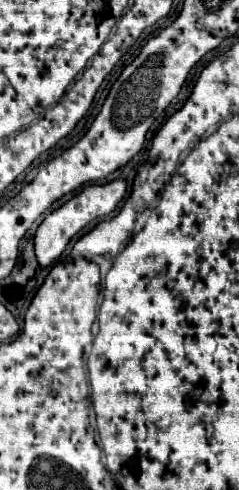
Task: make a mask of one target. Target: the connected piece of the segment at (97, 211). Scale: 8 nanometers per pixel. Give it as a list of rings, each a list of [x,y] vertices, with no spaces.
[[[112,180],[108,184],[94,184],[94,186],[86,186],[82,192],[78,192],[76,196],[72,196],[68,202],[64,202],[58,210],[50,212],[42,224],[36,230],[34,236],[34,244],[36,244],[36,258],[40,262],[40,266],[48,266],[52,262],[56,262],[60,258],[60,254],[66,250],[68,242],[82,230],[86,228],[90,222],[104,218],[108,214],[112,214],[116,210],[116,206],[120,204],[120,200],[126,194],[126,182],[124,180]]]

